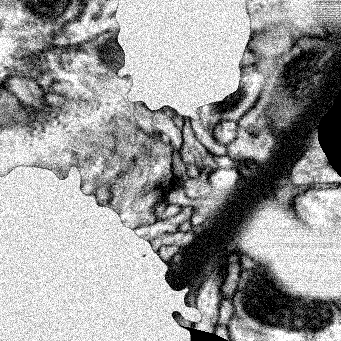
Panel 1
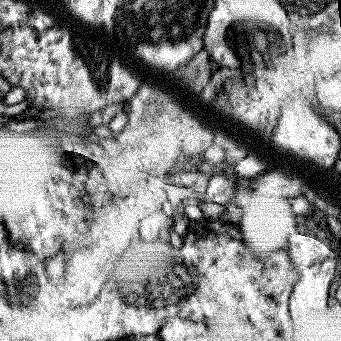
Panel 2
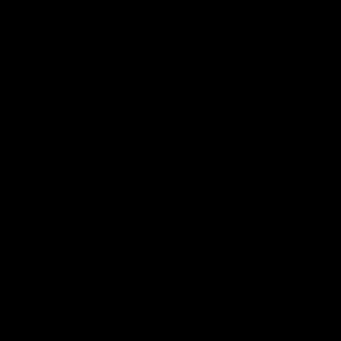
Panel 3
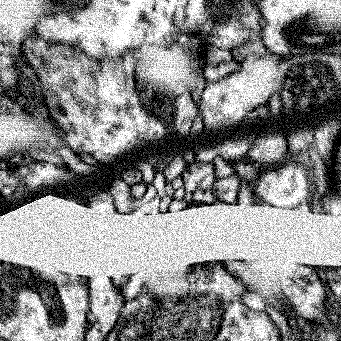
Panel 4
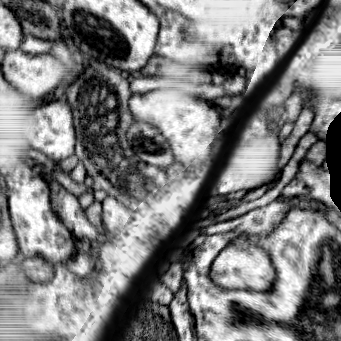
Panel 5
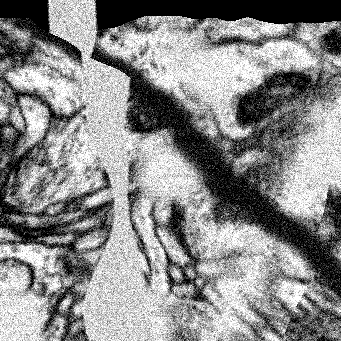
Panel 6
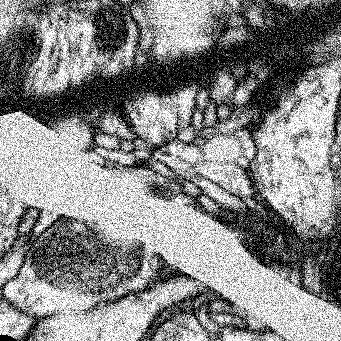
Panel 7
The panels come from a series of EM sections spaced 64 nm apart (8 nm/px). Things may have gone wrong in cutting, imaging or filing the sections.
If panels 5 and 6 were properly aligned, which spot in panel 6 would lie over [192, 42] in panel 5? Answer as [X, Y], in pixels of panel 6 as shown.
[183, 94]

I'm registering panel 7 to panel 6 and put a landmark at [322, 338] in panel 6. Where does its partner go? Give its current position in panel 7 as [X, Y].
[185, 296]

